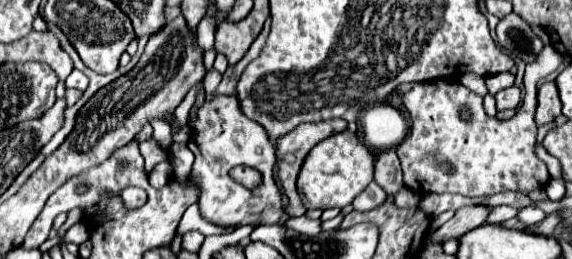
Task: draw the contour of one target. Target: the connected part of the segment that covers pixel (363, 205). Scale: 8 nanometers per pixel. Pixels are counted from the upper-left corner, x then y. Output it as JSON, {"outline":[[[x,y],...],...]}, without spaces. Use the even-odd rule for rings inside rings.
{"outline":[[[370,182],[370,186],[360,196],[356,196],[352,206],[354,206],[354,210],[368,212],[368,210],[382,206],[382,202],[386,202],[386,198],[388,198],[388,194],[376,182]]]}

